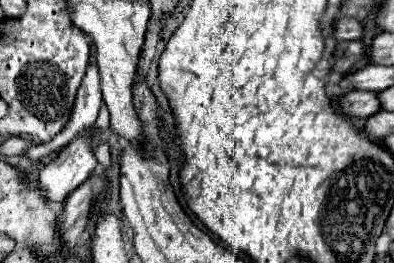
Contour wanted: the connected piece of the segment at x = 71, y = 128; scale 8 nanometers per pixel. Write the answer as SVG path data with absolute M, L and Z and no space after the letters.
M90 64L84 80L82 80L82 84L78 88L74 110L70 114L70 122L66 124L66 130L62 130L62 134L56 134L50 142L34 144L32 148L24 150L24 156L30 158L30 160L38 160L38 158L42 158L42 156L58 150L60 146L66 146L78 132L90 128L96 122L100 104L102 104L100 74L98 74L96 64Z

